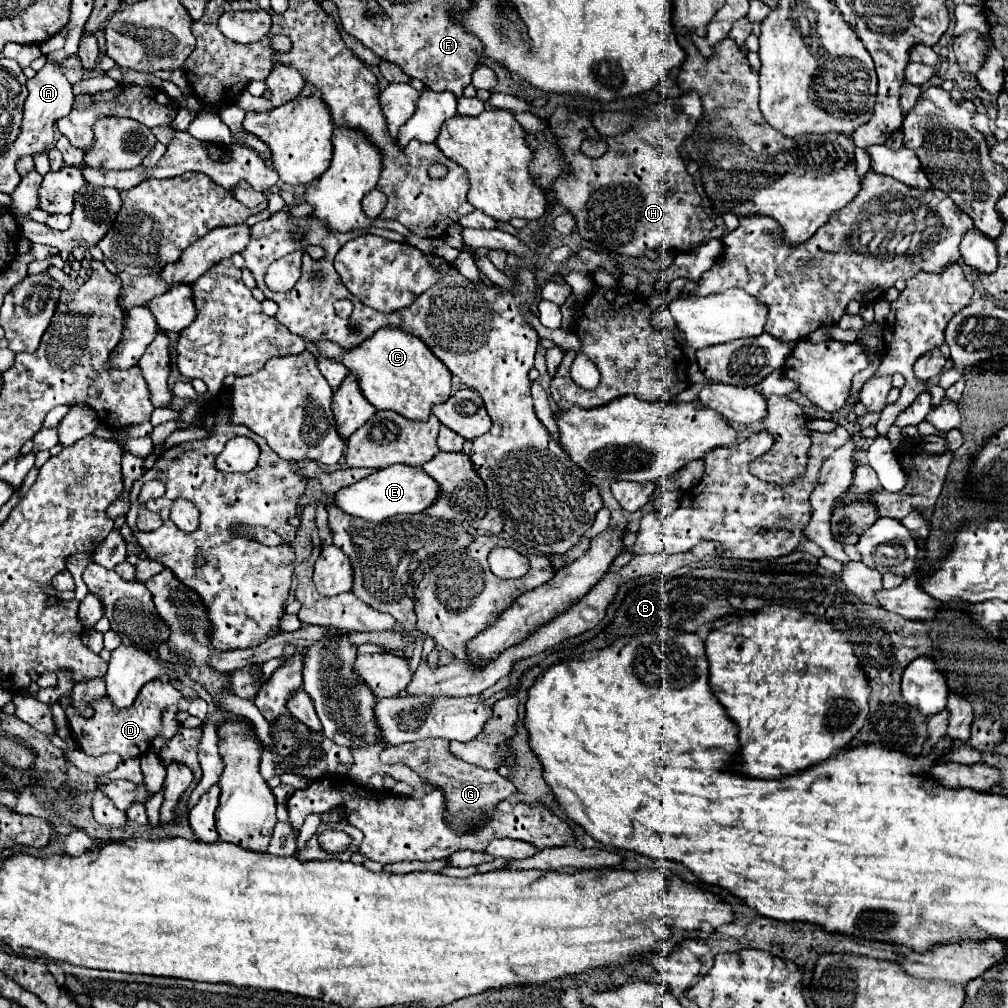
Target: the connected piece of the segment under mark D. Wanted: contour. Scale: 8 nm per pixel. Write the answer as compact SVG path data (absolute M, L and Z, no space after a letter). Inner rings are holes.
M158 680L158 682L148 682L148 686L144 686L144 690L140 690L136 702L126 710L116 710L116 708L112 708L108 698L102 698L94 704L96 708L94 708L92 718L80 718L80 714L70 706L70 696L62 698L60 704L66 710L74 740L82 746L82 750L88 756L102 756L108 752L116 752L126 760L126 758L138 758L150 750L152 740L160 732L160 726L162 726L162 722L160 722L162 710L170 704L176 704L180 698L182 698L182 694L172 684L162 684Z

